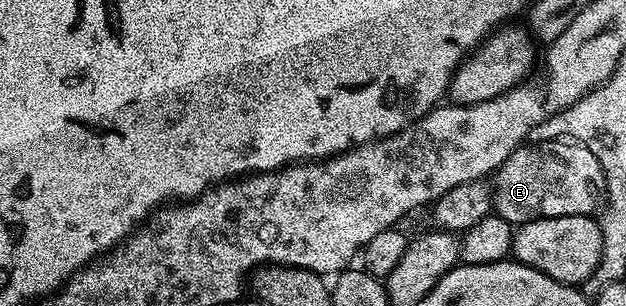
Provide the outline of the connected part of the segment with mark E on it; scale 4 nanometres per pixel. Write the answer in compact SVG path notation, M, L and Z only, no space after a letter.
M574 139L574 141L541 141L538 145L533 144L520 145L502 163L492 178L493 207L496 216L516 227L544 217L562 217L563 215L588 217L596 214L604 206L607 194L603 167L599 167L599 159L595 159L595 155L591 155L591 151L587 151L584 143Z

